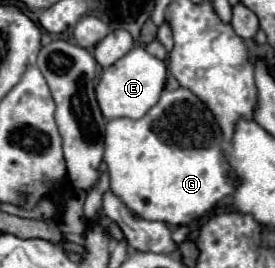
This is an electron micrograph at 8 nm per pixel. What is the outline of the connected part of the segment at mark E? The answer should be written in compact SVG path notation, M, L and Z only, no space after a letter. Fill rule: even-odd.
M135 46L129 54L117 60L113 66L103 70L101 80L95 88L97 102L107 120L111 118L143 118L149 108L153 108L161 96L167 80L167 64L151 56L143 46Z

